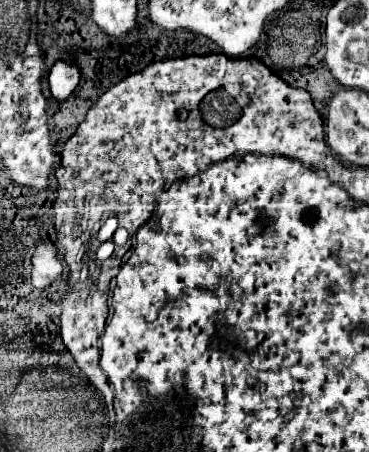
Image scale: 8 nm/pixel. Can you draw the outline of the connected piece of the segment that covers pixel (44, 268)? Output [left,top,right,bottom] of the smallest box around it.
[30,239,64,289]

